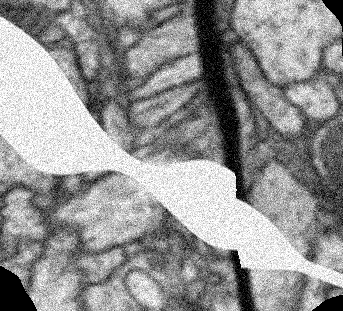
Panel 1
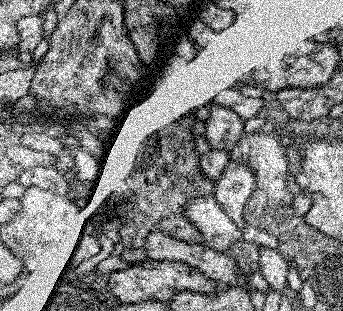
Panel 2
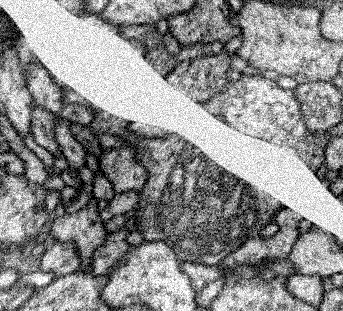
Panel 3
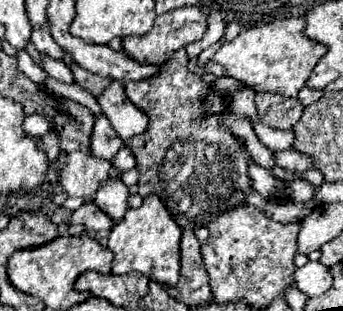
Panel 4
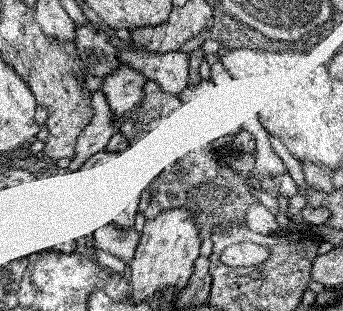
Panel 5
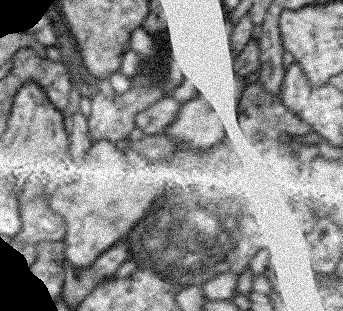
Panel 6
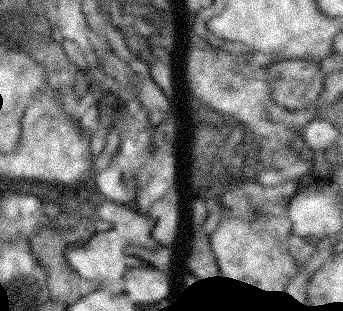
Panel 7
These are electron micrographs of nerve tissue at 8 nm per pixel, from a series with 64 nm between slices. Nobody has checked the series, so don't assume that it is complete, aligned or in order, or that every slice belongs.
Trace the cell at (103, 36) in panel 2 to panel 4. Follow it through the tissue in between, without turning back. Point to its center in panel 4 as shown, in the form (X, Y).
(248, 259)

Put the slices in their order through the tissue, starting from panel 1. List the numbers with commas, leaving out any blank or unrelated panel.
1, 5, 2, 4, 6, 7, 3

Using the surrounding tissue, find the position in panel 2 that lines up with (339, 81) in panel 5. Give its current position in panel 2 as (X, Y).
(14, 250)

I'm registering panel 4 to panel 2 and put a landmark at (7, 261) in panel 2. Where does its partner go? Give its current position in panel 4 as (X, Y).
(321, 31)

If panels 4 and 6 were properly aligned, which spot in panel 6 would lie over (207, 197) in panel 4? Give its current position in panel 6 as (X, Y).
(179, 243)

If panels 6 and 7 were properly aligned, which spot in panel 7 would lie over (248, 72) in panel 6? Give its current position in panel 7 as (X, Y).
(146, 40)

